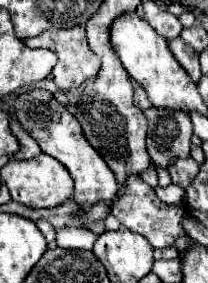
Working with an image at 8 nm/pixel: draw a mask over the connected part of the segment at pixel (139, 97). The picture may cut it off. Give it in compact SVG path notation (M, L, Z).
M136 85L134 87L134 105L136 107L140 107L142 111L146 111L146 109L150 109L152 107L152 103L148 101L148 97L146 97L146 91L140 87L140 85Z

